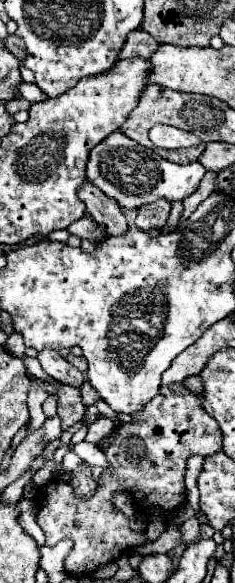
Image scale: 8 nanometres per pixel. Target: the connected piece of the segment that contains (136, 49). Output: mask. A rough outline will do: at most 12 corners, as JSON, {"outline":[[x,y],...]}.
{"outline":[[134,30],[120,52],[120,58],[150,58],[160,42],[148,32]]}

